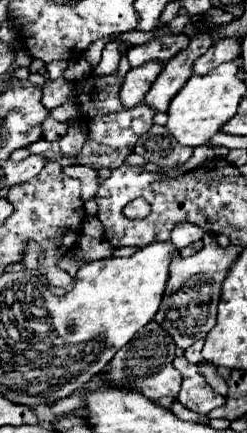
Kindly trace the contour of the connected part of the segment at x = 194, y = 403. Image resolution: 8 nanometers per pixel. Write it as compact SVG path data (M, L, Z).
M175 357L173 361L175 369L183 375L183 387L179 391L179 403L183 403L187 409L197 413L209 413L211 409L225 403L225 397L211 391L205 377L199 373L199 365L189 363L185 357Z

